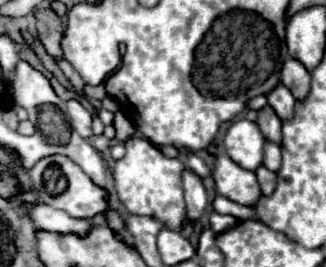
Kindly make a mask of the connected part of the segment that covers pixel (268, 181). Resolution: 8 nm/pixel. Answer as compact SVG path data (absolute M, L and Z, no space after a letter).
M259 166L259 168L255 170L255 174L257 174L257 178L259 178L259 184L261 184L263 194L271 194L271 192L275 190L275 184L277 184L277 176L275 176L275 172L267 170L265 166Z

